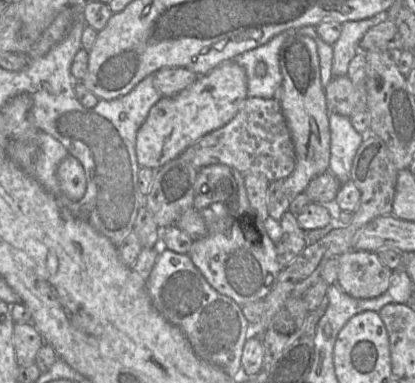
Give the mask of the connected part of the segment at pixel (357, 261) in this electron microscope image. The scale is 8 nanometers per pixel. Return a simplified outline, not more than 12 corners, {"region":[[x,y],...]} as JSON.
{"region":[[376,252],[338,257],[337,285],[354,298],[387,291],[392,270]]}

